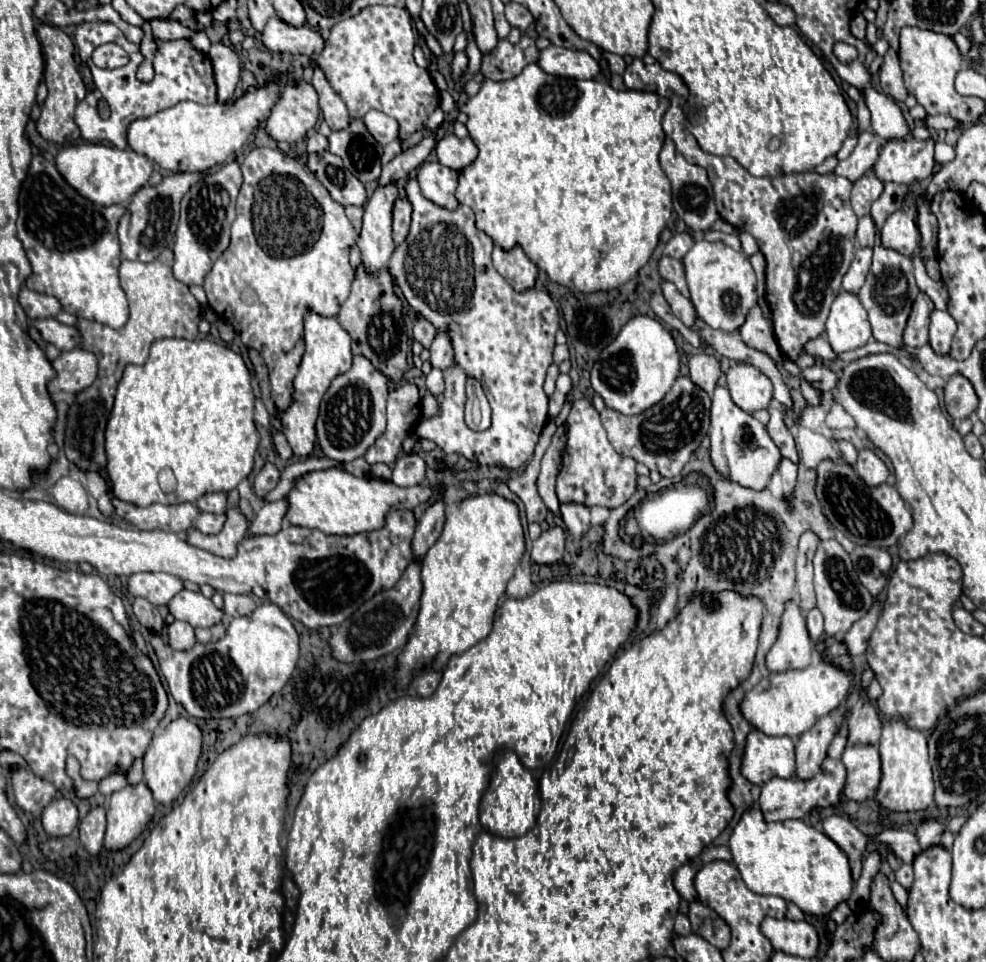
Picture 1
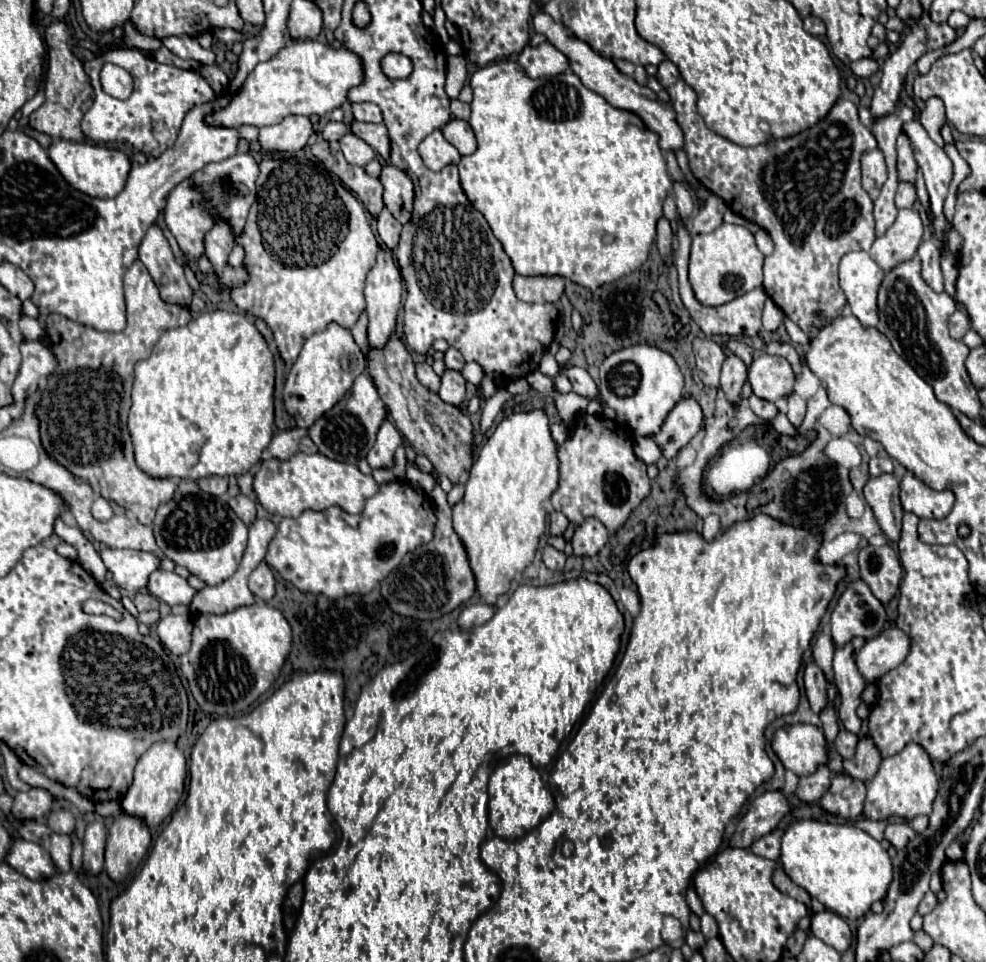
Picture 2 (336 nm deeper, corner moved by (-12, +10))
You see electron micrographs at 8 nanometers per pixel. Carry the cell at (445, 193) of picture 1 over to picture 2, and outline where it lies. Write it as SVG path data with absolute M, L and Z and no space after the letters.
M440 130L426 136L424 142L420 144L418 152L420 152L424 164L434 172L442 170L444 166L460 162L460 152L442 136Z

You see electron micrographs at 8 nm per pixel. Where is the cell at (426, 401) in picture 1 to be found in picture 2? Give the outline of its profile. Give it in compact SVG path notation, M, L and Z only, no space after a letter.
M446 370L442 376L442 388L440 388L440 398L452 406L460 406L464 396L466 396L466 380L458 370Z

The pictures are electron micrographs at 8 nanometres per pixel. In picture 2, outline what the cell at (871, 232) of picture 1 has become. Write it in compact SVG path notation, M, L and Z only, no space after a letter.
M900 184L896 190L896 208L912 208L916 202L916 192L912 188L912 184Z

